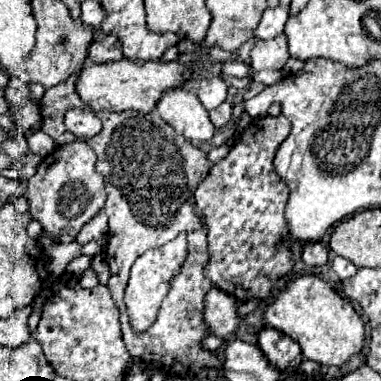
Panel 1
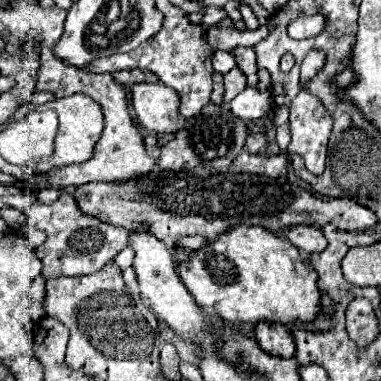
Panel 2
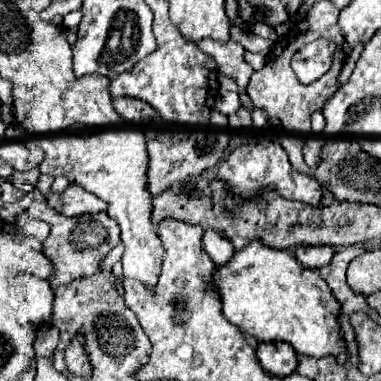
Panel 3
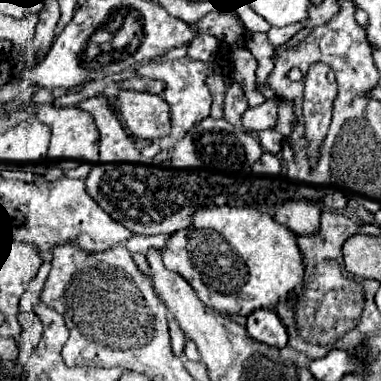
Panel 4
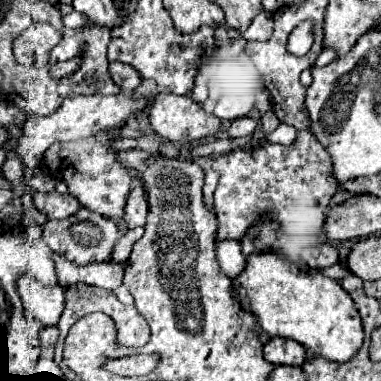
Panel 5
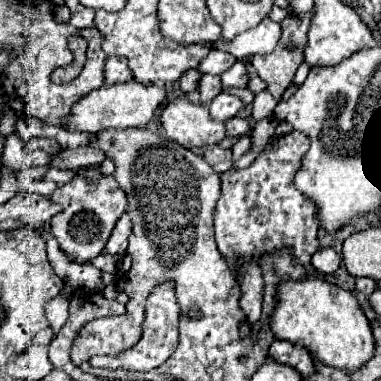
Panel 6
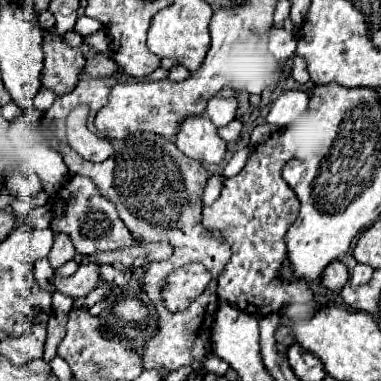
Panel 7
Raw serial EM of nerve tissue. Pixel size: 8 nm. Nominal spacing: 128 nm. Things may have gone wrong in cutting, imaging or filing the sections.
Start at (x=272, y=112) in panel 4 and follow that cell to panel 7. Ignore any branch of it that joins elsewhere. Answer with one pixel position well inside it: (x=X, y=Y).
(x=222, y=106)

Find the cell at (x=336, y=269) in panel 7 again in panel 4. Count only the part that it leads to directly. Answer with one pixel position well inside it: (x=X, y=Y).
(x=235, y=261)

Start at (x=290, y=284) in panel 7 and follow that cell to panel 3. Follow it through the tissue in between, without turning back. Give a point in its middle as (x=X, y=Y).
(x=250, y=169)

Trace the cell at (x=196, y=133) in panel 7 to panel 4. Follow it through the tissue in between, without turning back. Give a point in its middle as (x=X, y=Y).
(x=146, y=115)

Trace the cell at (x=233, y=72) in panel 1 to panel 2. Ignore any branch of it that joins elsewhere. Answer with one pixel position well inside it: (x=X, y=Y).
(x=224, y=62)

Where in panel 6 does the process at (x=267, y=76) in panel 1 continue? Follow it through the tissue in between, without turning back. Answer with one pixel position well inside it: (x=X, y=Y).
(x=256, y=85)

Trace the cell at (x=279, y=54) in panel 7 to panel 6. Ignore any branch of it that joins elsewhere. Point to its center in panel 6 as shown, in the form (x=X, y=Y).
(x=260, y=40)

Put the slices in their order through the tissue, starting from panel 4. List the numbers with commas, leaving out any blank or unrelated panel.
4, 2, 3, 5, 6, 1, 7

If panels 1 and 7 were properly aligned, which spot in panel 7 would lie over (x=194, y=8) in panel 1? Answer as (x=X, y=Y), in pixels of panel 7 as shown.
(x=199, y=25)

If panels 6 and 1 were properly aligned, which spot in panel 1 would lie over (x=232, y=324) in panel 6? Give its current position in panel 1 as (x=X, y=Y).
(x=214, y=308)

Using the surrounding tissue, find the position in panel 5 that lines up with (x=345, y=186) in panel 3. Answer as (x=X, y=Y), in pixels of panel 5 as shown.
(x=343, y=181)

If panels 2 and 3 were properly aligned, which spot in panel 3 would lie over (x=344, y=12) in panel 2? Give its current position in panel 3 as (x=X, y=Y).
(x=349, y=50)

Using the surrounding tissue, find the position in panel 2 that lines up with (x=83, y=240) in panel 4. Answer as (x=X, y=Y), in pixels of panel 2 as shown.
(x=82, y=249)

